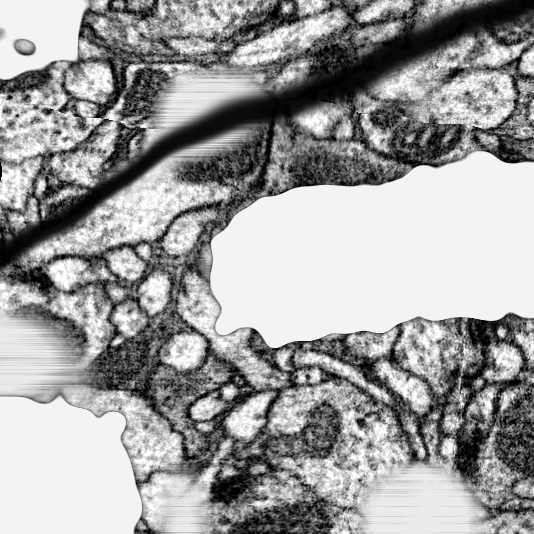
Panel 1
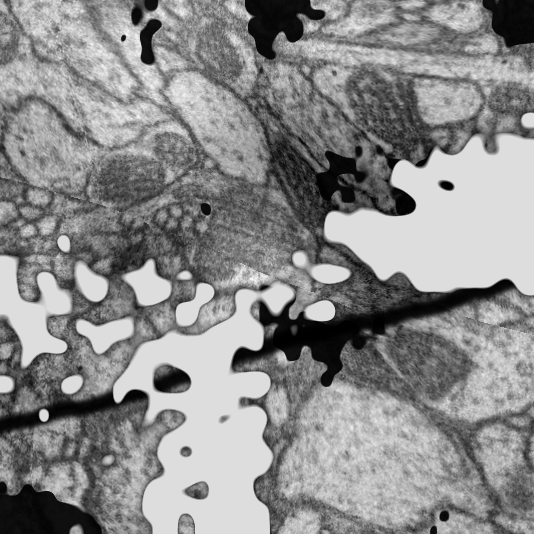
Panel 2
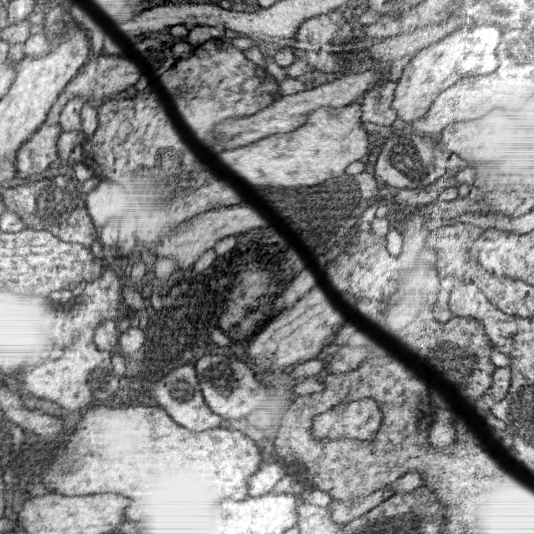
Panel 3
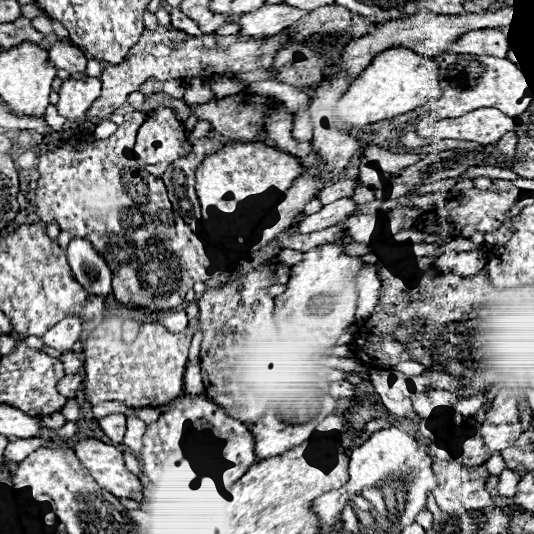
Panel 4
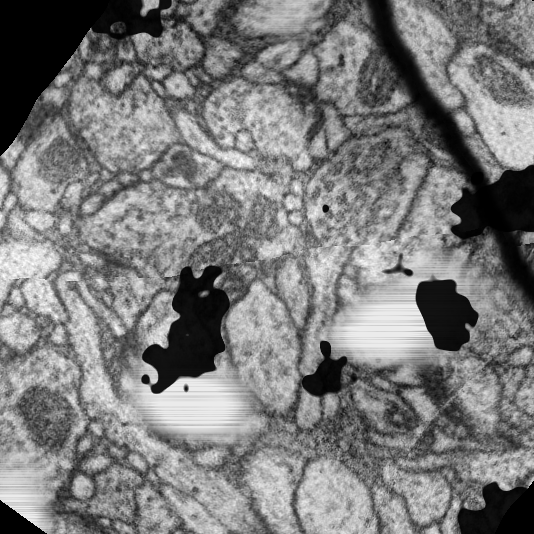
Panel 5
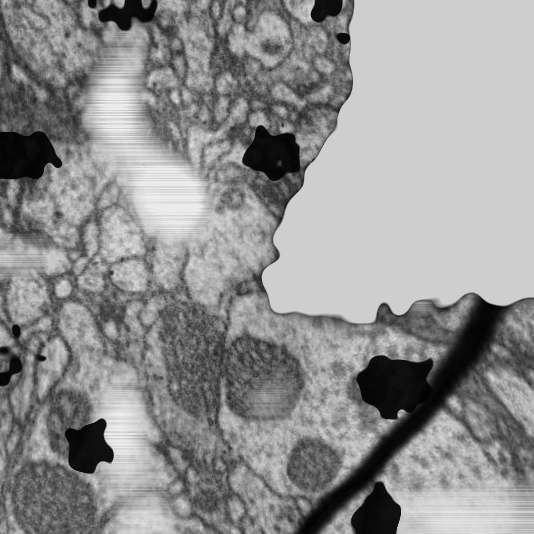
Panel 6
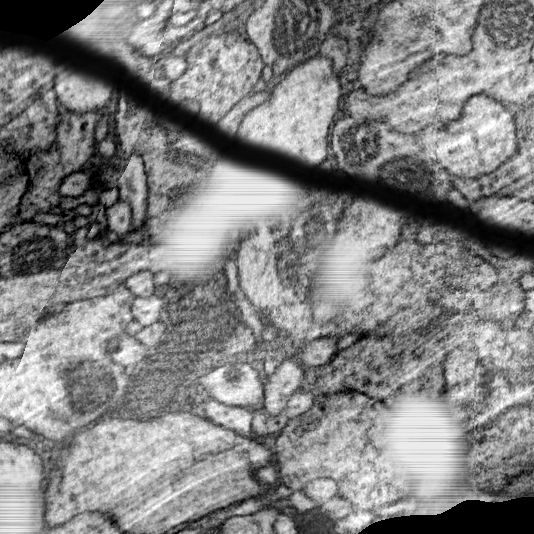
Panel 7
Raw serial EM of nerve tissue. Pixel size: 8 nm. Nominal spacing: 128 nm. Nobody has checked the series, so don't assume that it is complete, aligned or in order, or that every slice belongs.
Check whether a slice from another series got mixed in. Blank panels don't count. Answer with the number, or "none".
6

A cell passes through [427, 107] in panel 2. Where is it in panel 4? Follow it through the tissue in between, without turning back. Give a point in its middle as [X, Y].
[75, 96]

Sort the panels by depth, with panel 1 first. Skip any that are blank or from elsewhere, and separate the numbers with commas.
1, 2, 7, 3, 5, 4

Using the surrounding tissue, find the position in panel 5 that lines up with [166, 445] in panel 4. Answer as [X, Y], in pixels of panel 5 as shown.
[349, 65]

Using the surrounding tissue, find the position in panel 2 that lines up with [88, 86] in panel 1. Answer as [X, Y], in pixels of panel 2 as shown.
[450, 108]

